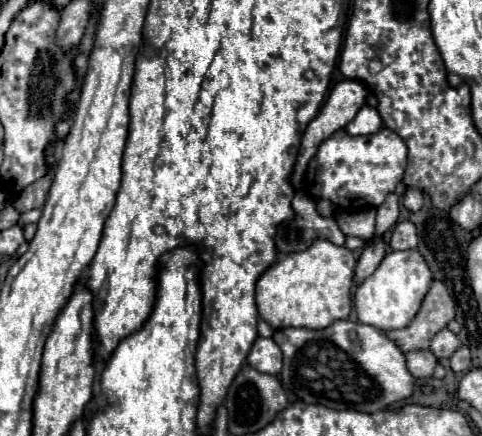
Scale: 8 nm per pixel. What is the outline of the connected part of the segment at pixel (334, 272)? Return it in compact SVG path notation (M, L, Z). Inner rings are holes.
M315 241L309 249L305 249L301 253L279 255L277 261L257 281L255 301L257 301L259 315L273 329L305 327L305 329L315 329L315 331L325 329L339 319L347 319L349 311L351 311L351 287L353 287L355 265L357 265L355 253L349 251L347 247L333 245L331 241Z

